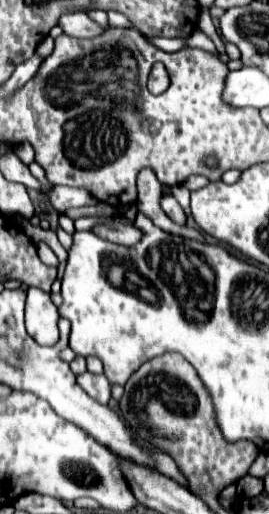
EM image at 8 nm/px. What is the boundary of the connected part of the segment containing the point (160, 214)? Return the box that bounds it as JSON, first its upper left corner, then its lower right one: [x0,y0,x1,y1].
[138,169,206,241]

